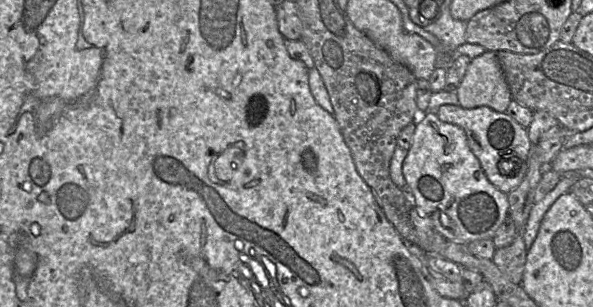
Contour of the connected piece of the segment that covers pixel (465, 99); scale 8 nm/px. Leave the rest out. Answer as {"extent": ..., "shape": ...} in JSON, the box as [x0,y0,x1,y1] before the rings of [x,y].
{"extent":[456,50,513,112],"shape":[[[486,50],[471,59],[456,94],[463,108],[488,106],[498,112],[506,111],[513,99],[496,52]]]}

